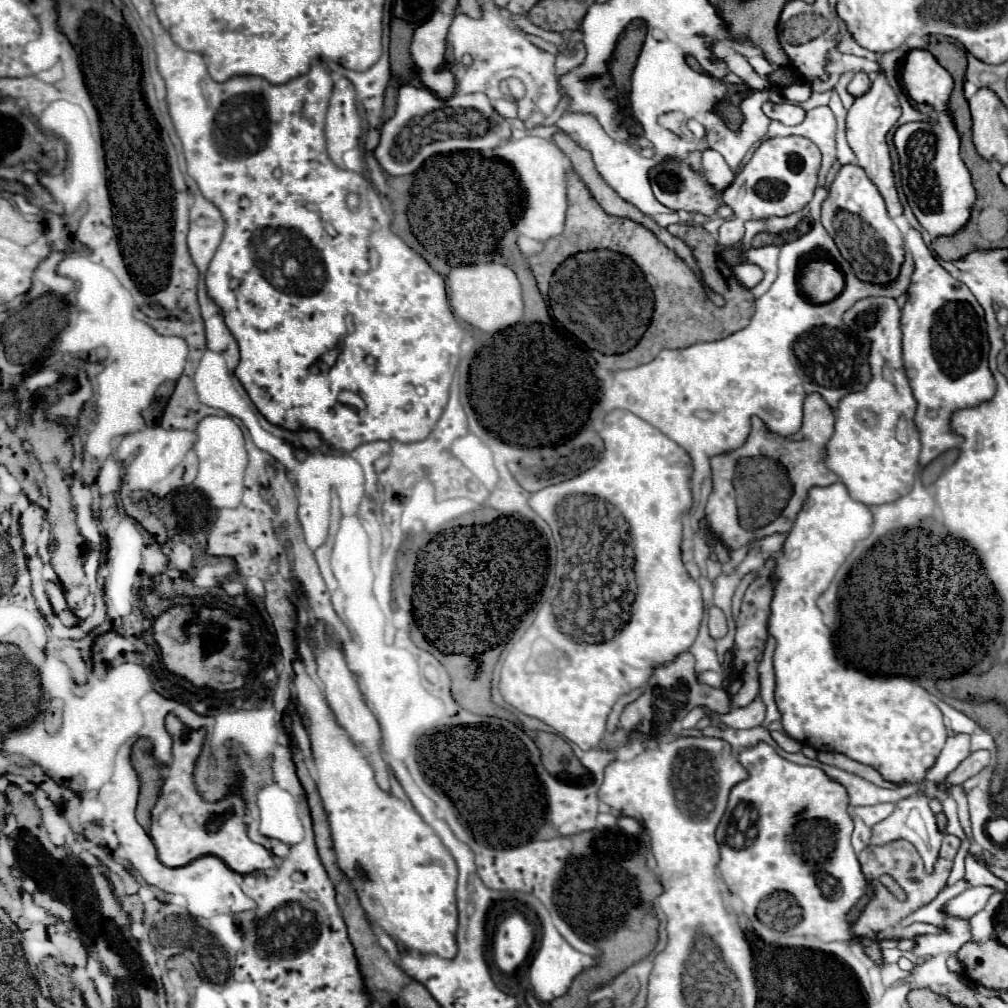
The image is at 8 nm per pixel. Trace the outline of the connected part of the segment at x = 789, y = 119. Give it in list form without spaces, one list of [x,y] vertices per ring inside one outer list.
[[[765,103],[763,105],[763,111],[771,117],[771,119],[777,119],[785,125],[797,125],[805,119],[807,111],[801,107],[801,105],[793,105],[793,103]]]

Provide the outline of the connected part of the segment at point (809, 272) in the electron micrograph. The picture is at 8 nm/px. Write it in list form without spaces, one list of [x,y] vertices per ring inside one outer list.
[[[827,257],[807,259],[801,267],[799,275],[799,289],[805,299],[811,303],[829,303],[835,299],[845,287],[843,273],[839,267]]]

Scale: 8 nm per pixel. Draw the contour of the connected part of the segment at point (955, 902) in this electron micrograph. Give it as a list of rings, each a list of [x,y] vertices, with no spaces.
[[[969,887],[965,889],[961,895],[957,895],[955,899],[951,899],[945,907],[949,917],[973,917],[977,911],[981,911],[987,903],[987,899],[995,893],[993,887]]]

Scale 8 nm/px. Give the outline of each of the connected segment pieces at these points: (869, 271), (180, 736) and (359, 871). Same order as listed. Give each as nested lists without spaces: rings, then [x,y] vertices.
[[[841,165],[837,171],[829,187],[829,195],[821,207],[821,223],[859,279],[871,283],[889,283],[897,277],[905,255],[901,231],[889,219],[881,193],[859,165]]]
[[[167,715],[165,719],[167,731],[173,735],[173,759],[169,765],[169,775],[161,787],[159,801],[153,809],[151,823],[151,839],[157,847],[159,861],[167,867],[181,867],[191,863],[203,855],[215,855],[227,863],[237,873],[253,873],[275,867],[273,853],[263,845],[255,843],[247,835],[247,825],[243,821],[247,813],[247,803],[239,793],[239,785],[231,785],[231,793],[219,799],[217,803],[209,803],[197,791],[193,771],[195,761],[203,749],[205,729],[187,731],[179,717]]]
[[[299,659],[293,663],[295,669],[295,699],[305,707],[309,717],[309,735],[311,751],[317,767],[317,789],[331,825],[333,849],[337,855],[339,869],[347,875],[353,889],[357,891],[359,903],[365,909],[365,915],[371,925],[377,925],[385,931],[395,943],[403,949],[417,951],[419,955],[437,955],[445,961],[455,959],[457,955],[457,867],[449,851],[443,847],[433,829],[421,819],[421,815],[409,807],[405,801],[381,791],[375,783],[375,773],[367,763],[363,751],[347,739],[345,731],[333,721],[327,703],[323,701],[317,685],[305,671],[305,663]]]

